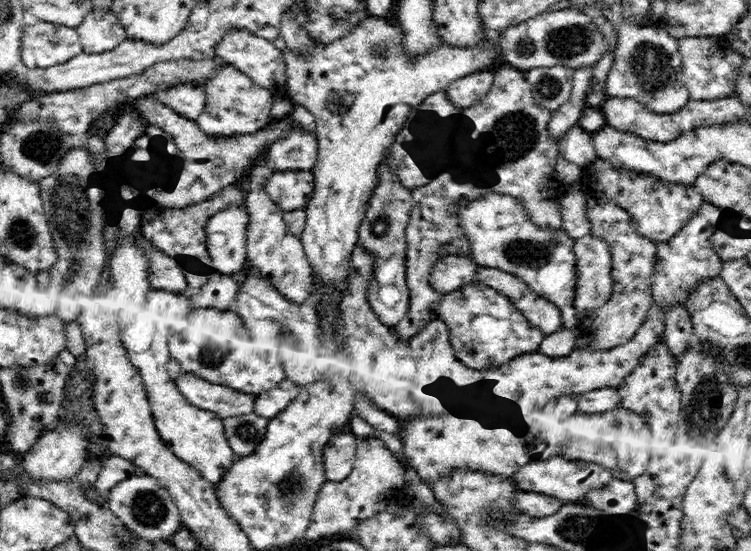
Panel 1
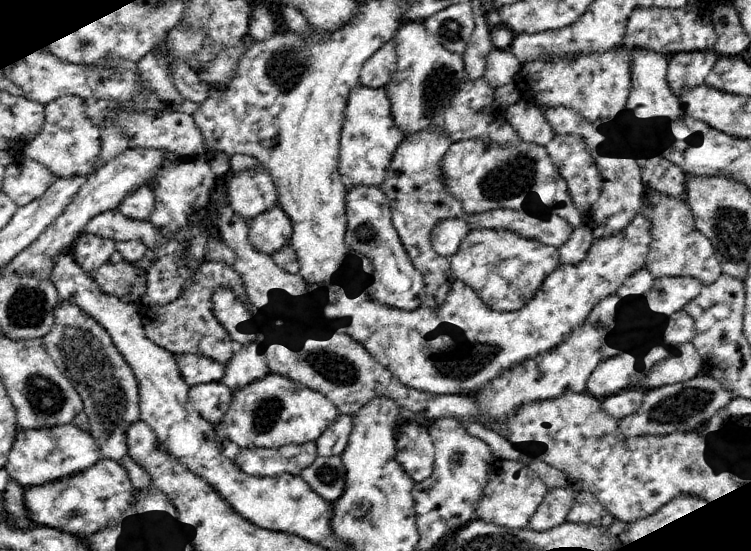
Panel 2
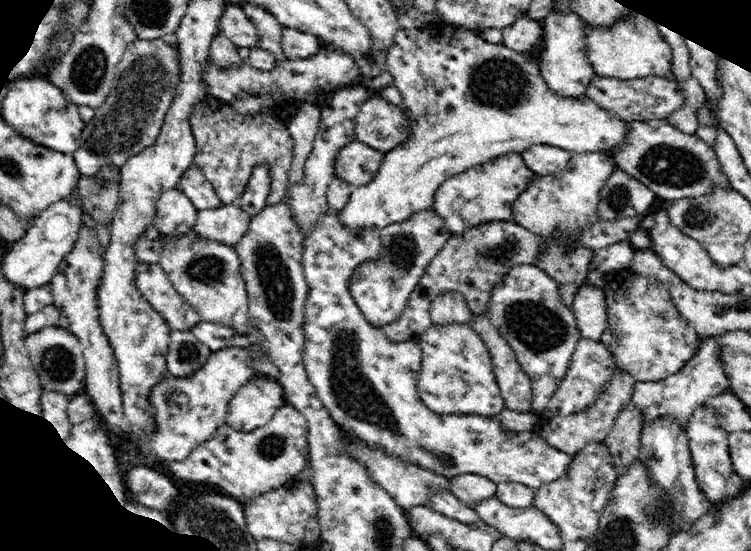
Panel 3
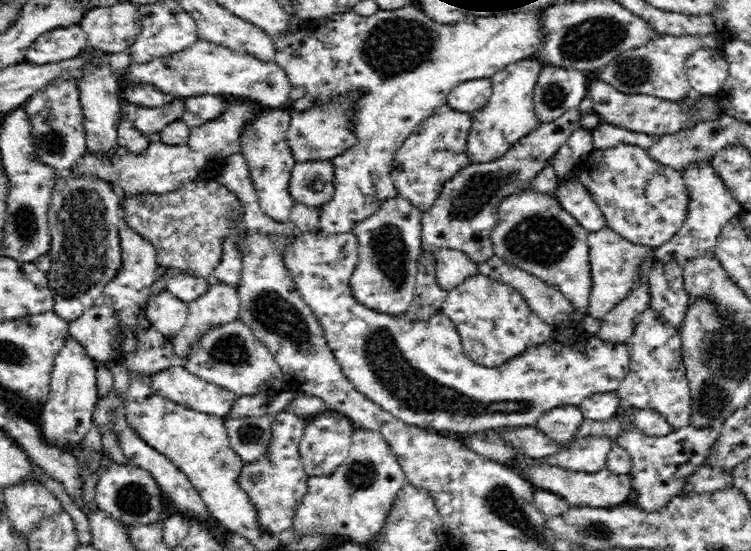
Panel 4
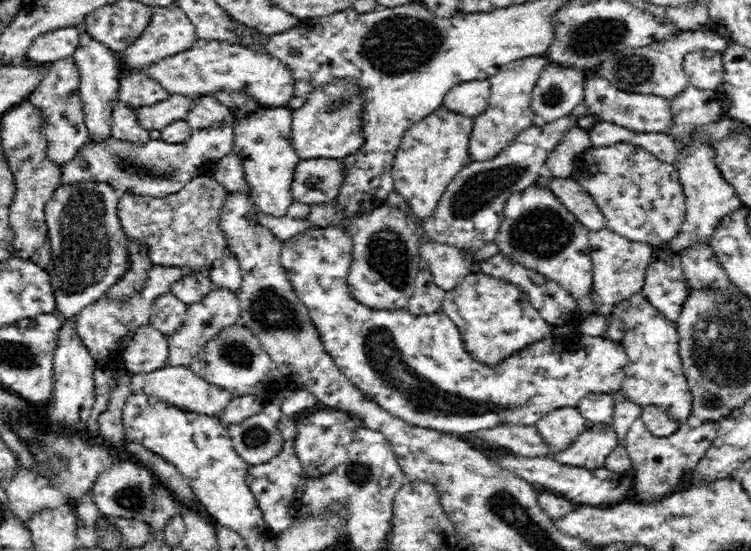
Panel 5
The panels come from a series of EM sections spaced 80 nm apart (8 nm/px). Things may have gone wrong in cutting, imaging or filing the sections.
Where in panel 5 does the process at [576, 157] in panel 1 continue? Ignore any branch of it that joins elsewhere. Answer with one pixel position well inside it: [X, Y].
[560, 161]

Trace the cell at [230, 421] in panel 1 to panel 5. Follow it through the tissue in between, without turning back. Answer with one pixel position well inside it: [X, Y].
[258, 440]

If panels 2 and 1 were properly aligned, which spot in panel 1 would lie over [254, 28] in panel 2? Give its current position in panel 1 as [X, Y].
[373, 0]

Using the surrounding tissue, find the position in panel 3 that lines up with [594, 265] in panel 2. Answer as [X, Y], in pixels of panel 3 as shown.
[510, 449]

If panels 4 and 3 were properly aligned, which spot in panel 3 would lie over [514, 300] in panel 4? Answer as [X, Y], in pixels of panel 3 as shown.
[487, 362]

